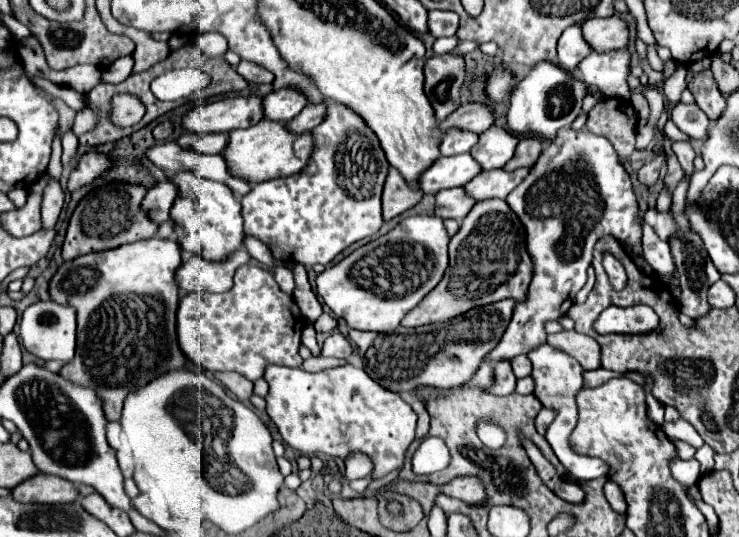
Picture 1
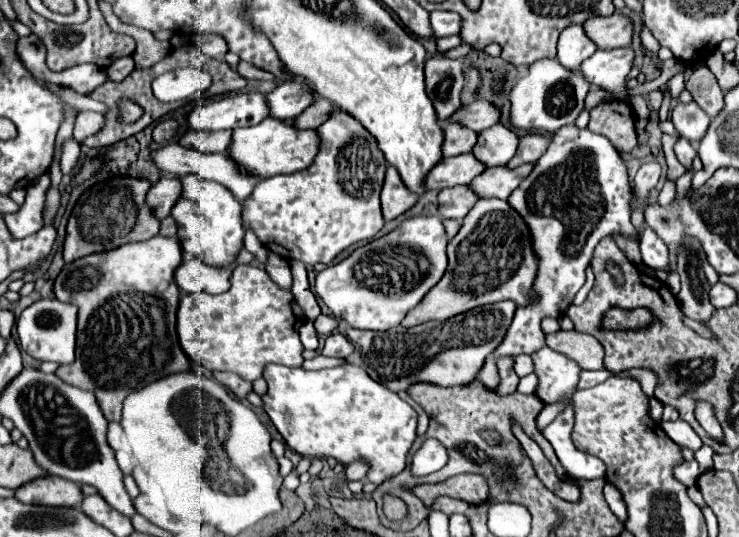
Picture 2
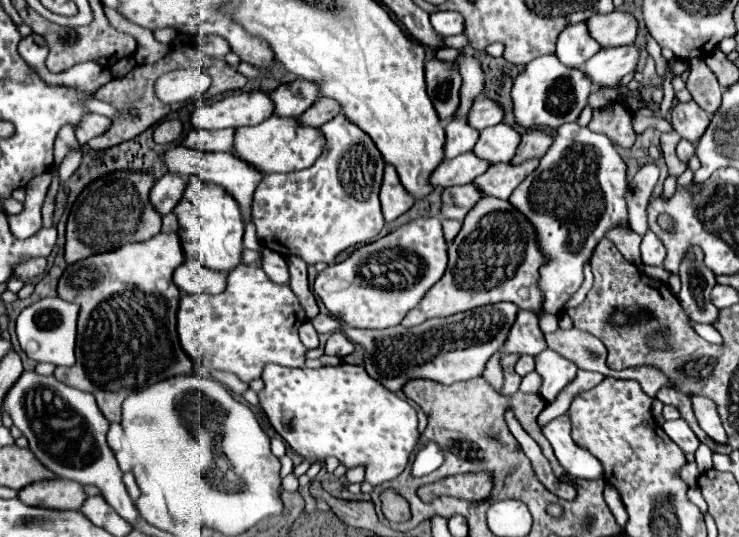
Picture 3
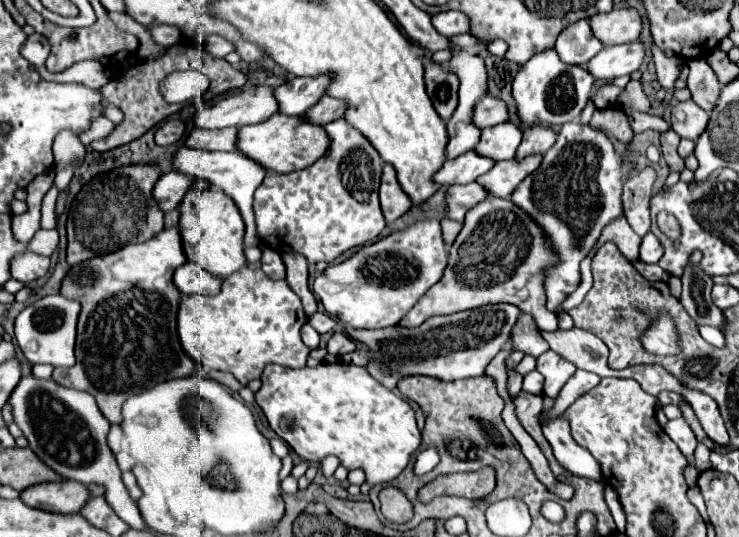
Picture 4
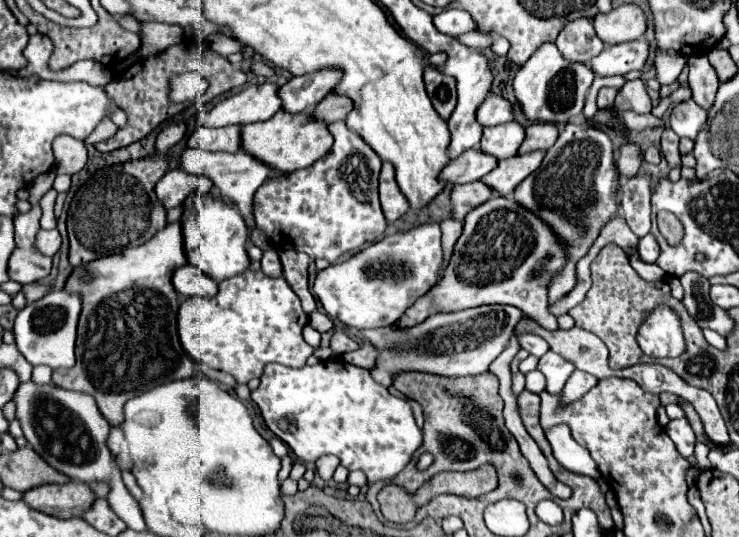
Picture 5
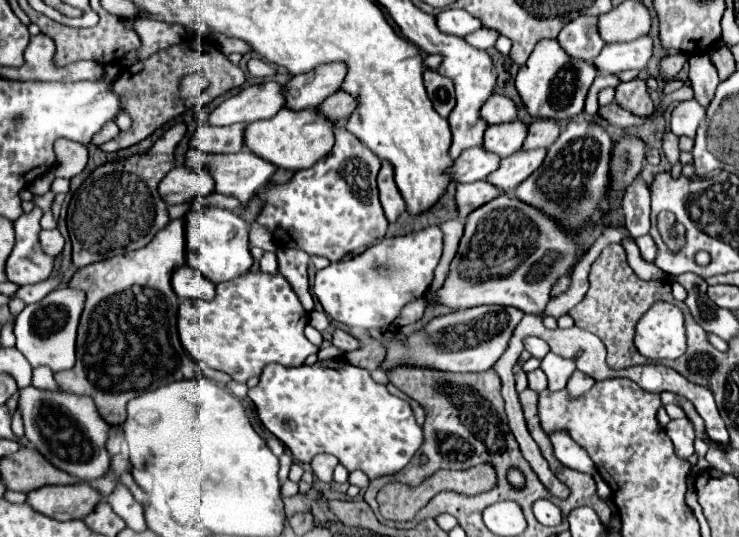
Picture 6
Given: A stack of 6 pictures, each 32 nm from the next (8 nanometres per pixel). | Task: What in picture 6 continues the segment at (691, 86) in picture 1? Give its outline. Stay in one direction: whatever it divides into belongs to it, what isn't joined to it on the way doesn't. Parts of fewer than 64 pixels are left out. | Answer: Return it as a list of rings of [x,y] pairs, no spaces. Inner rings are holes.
[[[706,52],[688,56],[688,64],[690,64],[690,86],[694,90],[694,100],[706,108],[712,102],[716,86],[720,84],[718,72],[712,66],[710,56]]]

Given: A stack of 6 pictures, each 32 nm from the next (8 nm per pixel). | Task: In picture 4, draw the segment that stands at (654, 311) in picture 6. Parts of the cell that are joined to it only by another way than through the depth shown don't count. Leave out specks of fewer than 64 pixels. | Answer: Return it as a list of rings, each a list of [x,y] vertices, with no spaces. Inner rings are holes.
[[[660,314],[654,320],[654,324],[644,332],[642,344],[652,354],[676,354],[676,352],[680,352],[678,334],[676,334],[676,328],[674,328],[674,322],[670,320],[670,316]]]

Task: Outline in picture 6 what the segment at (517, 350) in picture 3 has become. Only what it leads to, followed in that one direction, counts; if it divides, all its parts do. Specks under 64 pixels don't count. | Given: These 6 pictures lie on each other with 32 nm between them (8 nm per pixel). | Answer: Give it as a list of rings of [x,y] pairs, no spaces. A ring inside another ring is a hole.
[[[528,336],[528,338],[524,338],[524,348],[526,348],[532,356],[536,356],[536,358],[546,356],[546,352],[550,350],[550,348],[548,348],[548,344],[546,344],[544,340],[536,338],[536,336]]]

